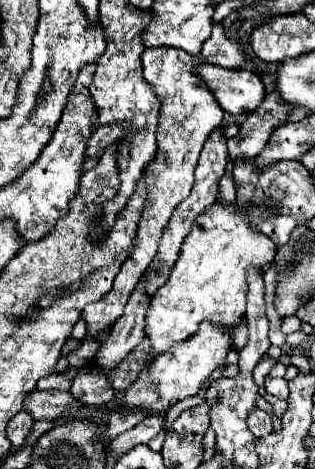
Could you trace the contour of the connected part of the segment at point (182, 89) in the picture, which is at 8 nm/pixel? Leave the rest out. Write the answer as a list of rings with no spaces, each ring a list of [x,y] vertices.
[[[218,23],[212,27],[212,35],[202,45],[202,53],[198,57],[190,57],[186,51],[176,47],[160,47],[160,49],[146,49],[142,53],[142,77],[146,83],[154,87],[154,93],[160,101],[158,111],[158,129],[156,129],[156,157],[146,165],[144,183],[146,183],[146,201],[138,221],[134,247],[128,259],[122,263],[120,273],[114,279],[114,287],[102,301],[90,303],[82,309],[82,319],[86,321],[88,335],[86,339],[98,339],[104,331],[108,331],[116,319],[122,315],[124,305],[128,303],[136,283],[140,281],[146,263],[154,259],[158,253],[158,235],[162,235],[162,227],[166,227],[174,207],[190,195],[190,187],[194,183],[194,169],[202,151],[204,141],[208,135],[222,123],[224,111],[218,107],[214,97],[210,95],[208,87],[192,73],[200,63],[212,63],[226,69],[240,69],[244,65],[244,47],[248,45],[248,37],[244,41],[226,39],[226,29]]]

